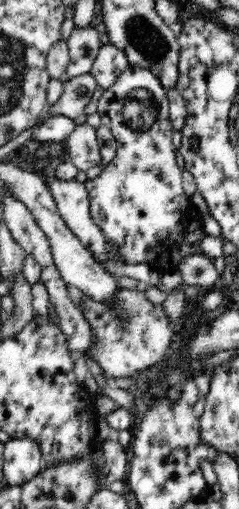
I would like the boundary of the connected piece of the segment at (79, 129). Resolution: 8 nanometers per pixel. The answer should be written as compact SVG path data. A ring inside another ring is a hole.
M82 122L75 125L72 134L68 136L69 160L82 172L88 172L94 166L104 166L100 154L96 129L88 123Z

